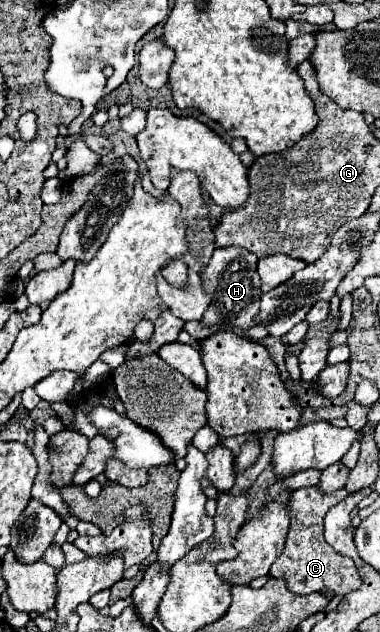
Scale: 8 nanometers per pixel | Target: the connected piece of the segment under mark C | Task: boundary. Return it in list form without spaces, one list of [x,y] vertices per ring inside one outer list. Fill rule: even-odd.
[[[316,486],[298,488],[292,492],[292,498],[290,498],[292,522],[290,522],[290,530],[288,530],[288,538],[286,538],[286,548],[282,552],[282,558],[278,558],[278,562],[272,564],[270,576],[284,578],[288,588],[294,594],[328,592],[328,594],[346,596],[348,592],[356,590],[362,584],[362,578],[360,578],[352,558],[346,558],[346,556],[334,552],[334,548],[330,544],[326,544],[326,540],[322,536],[326,512],[334,504],[342,502],[346,496],[348,496],[348,492],[344,488],[330,492],[330,494],[322,494]]]

